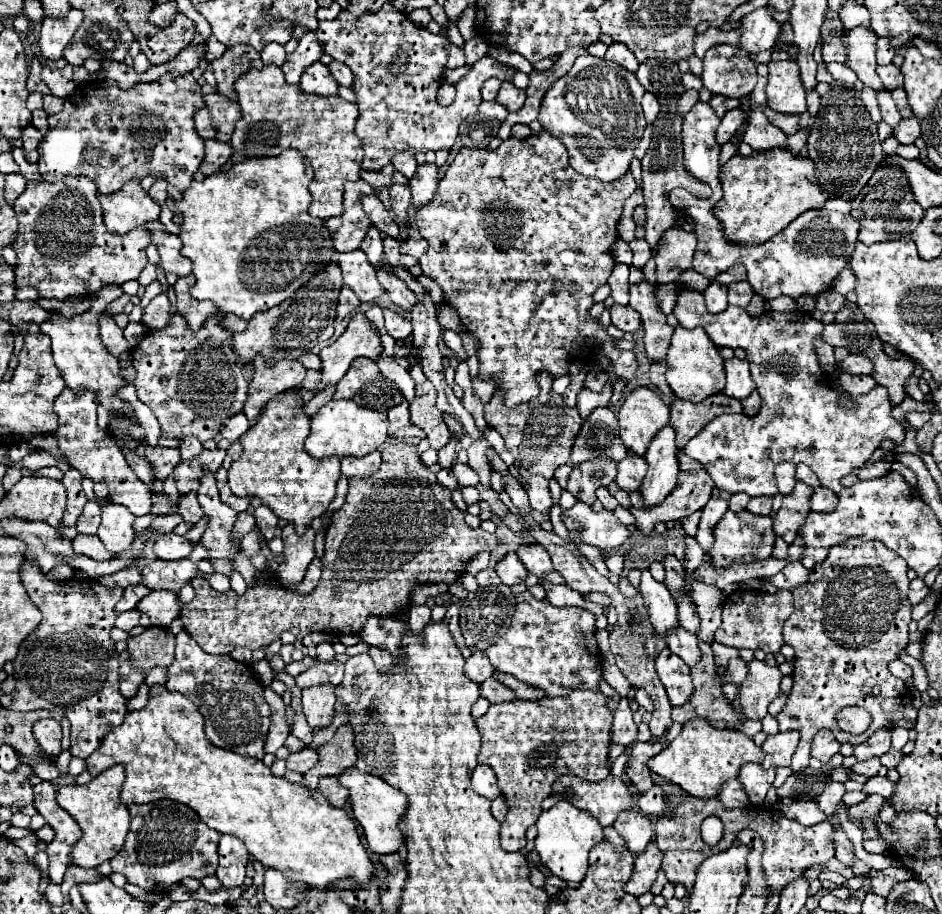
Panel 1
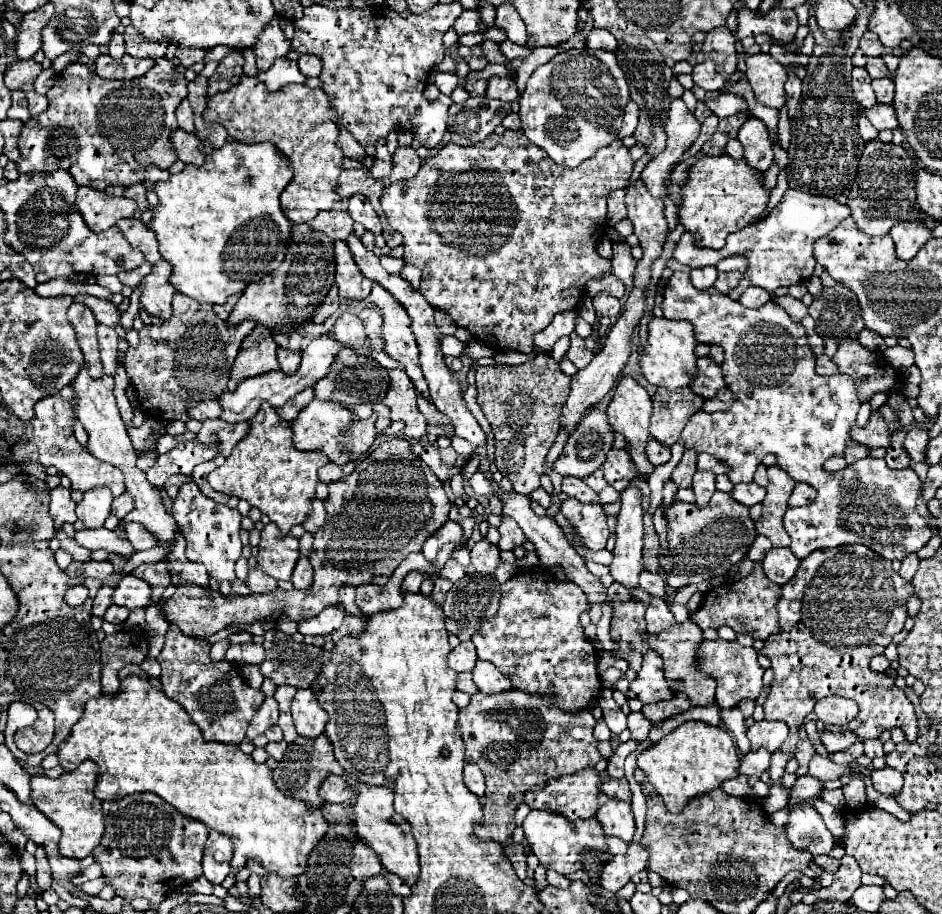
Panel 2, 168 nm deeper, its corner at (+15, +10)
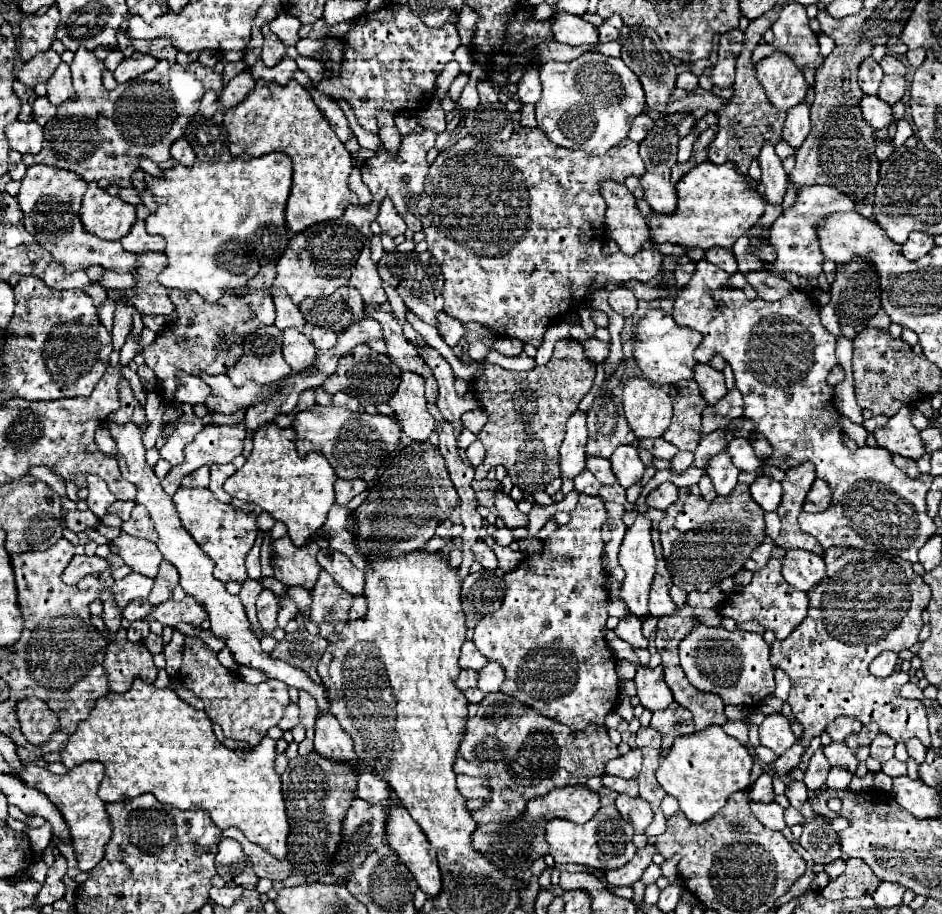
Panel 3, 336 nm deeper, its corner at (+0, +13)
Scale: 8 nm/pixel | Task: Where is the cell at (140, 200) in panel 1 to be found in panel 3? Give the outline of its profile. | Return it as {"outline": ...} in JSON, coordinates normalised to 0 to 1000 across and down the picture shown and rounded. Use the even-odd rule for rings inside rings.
{"outline":[[[94,200],[84,233],[90,251],[114,264],[128,261],[145,242],[141,224],[116,213],[103,200]]]}

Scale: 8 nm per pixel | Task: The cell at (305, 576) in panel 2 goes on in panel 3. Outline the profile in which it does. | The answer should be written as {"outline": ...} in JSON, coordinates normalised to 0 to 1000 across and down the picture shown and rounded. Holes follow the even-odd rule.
{"outline":[[[341,623],[330,651],[332,651],[330,673],[328,673],[330,682],[358,684],[360,679],[368,679],[368,673],[370,673],[370,666],[375,660],[373,658],[375,651],[364,647],[345,623]]]}

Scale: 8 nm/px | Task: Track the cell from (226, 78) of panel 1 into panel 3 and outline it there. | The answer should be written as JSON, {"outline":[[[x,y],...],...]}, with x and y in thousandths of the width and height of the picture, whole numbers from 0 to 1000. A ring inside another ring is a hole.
{"outline":[[[260,75],[258,80],[254,80],[252,84],[247,84],[235,100],[232,111],[237,113],[239,119],[243,119],[245,115],[252,115],[260,108],[260,104],[271,95],[271,86],[266,84],[266,78]]]}

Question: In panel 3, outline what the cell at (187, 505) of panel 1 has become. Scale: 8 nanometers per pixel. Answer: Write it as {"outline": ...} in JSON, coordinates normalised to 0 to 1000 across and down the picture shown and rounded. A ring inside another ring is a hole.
{"outline":[[[211,511],[203,520],[196,520],[194,533],[220,533],[222,531],[222,511]]]}

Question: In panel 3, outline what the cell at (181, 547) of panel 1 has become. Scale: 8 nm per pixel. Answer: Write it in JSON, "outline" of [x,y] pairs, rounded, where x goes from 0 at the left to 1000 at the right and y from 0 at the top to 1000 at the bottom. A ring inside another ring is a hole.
{"outline":[[[143,553],[141,561],[139,561],[139,568],[133,570],[128,574],[128,579],[141,588],[148,588],[148,590],[158,590],[162,594],[169,592],[169,585],[165,583],[165,577],[160,574],[160,568],[158,568],[158,561],[152,553]]]}

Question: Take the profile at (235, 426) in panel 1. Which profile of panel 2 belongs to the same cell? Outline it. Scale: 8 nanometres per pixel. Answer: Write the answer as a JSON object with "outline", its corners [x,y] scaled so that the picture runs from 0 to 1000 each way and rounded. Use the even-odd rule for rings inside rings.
{"outline":[[[212,438],[212,440],[200,440],[197,451],[202,457],[208,457],[212,462],[221,457],[231,457],[234,455],[234,442],[229,438]]]}

